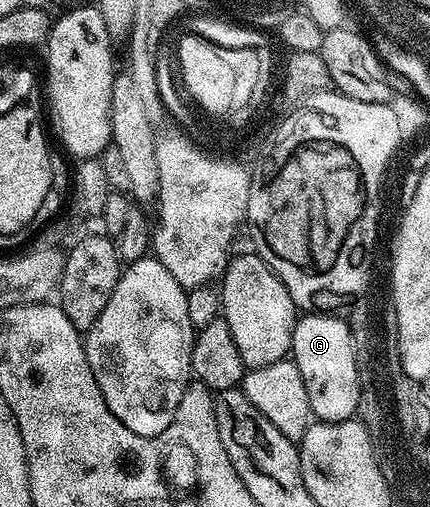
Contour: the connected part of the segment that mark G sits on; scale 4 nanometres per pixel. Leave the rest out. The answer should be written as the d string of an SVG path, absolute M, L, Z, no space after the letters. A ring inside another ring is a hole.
M310 313L295 320L292 360L300 371L300 379L304 379L310 412L317 420L348 421L350 409L354 409L356 399L355 360L351 357L353 348L349 324L341 316Z

